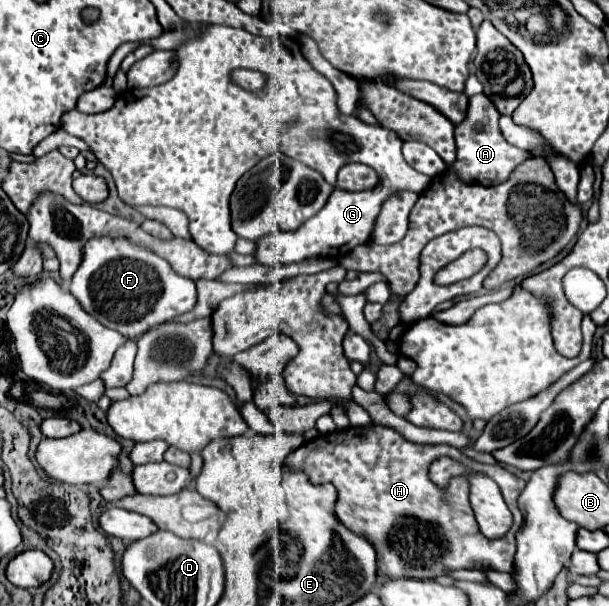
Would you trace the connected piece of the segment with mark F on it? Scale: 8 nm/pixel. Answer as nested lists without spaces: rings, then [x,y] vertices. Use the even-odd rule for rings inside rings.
[[[93,236],[85,242],[81,252],[83,258],[71,278],[69,292],[77,298],[81,308],[87,310],[87,314],[127,338],[127,342],[115,352],[111,366],[101,374],[107,388],[125,386],[133,374],[133,358],[137,350],[133,338],[163,320],[167,322],[189,312],[197,302],[195,282],[179,276],[165,258],[145,246],[133,244],[129,238]]]

